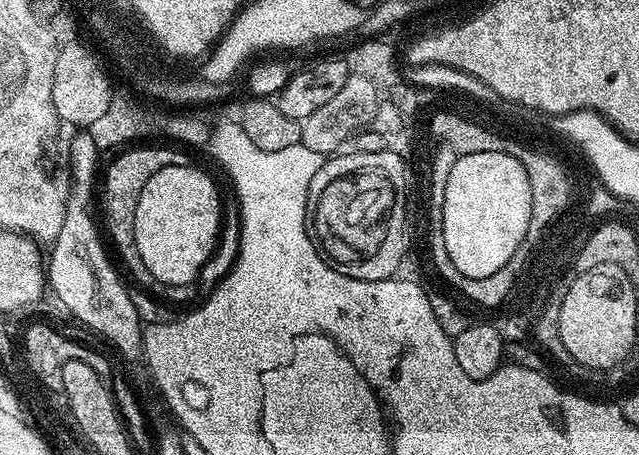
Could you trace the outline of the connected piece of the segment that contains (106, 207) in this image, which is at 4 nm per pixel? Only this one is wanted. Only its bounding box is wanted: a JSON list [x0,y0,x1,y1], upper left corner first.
[99,146,169,291]

